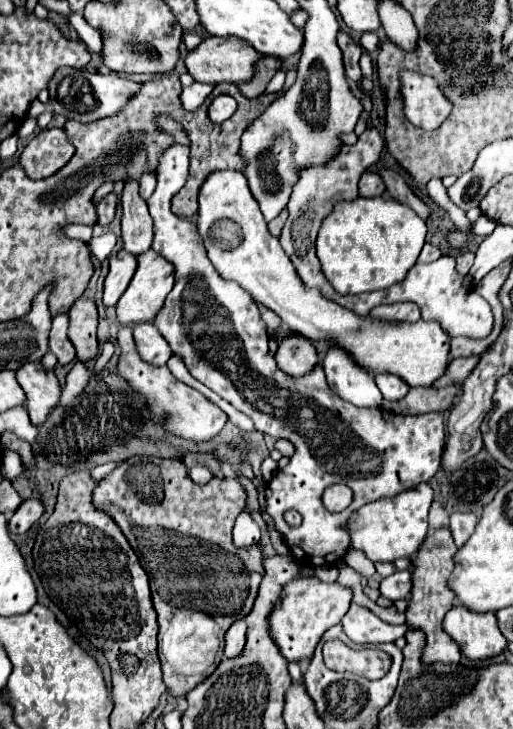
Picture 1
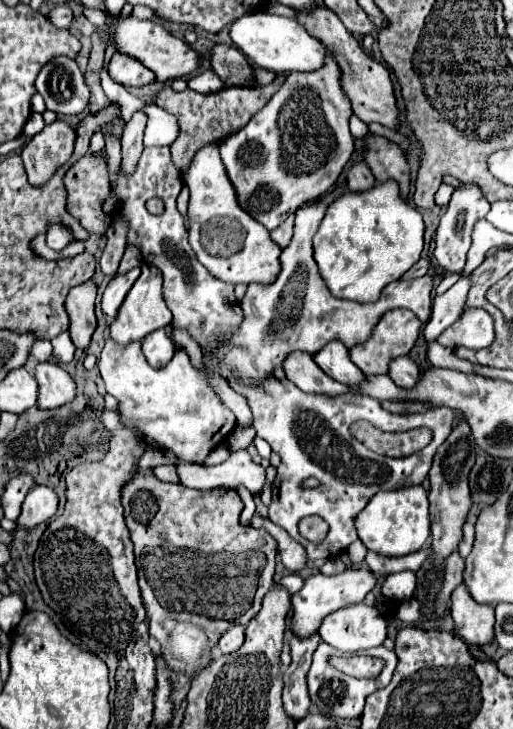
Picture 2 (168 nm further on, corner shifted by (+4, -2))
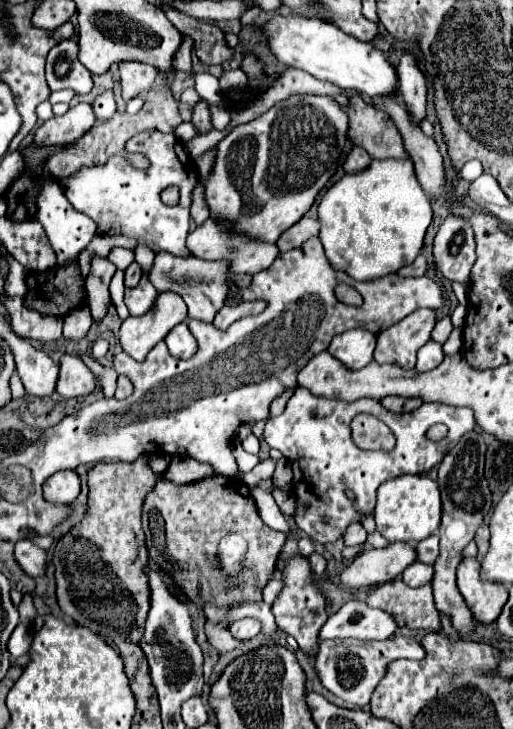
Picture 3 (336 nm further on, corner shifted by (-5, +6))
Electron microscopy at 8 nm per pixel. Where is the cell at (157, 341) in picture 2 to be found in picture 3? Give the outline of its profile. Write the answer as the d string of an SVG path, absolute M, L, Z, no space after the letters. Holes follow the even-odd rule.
M180 323L178 327L174 327L168 335L166 335L166 345L170 355L180 357L180 359L190 359L196 351L198 351L198 343L194 339L194 335L190 333L186 323Z

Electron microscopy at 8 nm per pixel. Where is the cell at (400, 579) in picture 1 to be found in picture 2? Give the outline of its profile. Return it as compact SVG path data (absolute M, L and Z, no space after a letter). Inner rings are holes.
M401 571L401 573L393 573L393 575L385 577L385 581L381 585L381 593L393 601L411 599L415 585L417 585L415 573L413 571Z

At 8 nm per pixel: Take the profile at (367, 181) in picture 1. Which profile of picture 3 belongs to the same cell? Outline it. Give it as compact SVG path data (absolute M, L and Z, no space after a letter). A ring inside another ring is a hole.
M352 147L352 151L350 151L350 153L346 155L346 159L344 159L344 171L346 171L346 173L362 171L362 169L366 169L366 167L370 165L370 161L372 161L372 157L370 157L364 149Z

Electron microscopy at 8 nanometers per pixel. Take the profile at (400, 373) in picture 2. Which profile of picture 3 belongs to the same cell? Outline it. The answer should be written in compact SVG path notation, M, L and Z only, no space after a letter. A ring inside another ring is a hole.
M432 339L418 351L418 363L416 363L416 371L418 373L424 373L424 371L430 371L434 367L438 367L444 359L444 351L442 351L442 345L440 343L434 343Z

